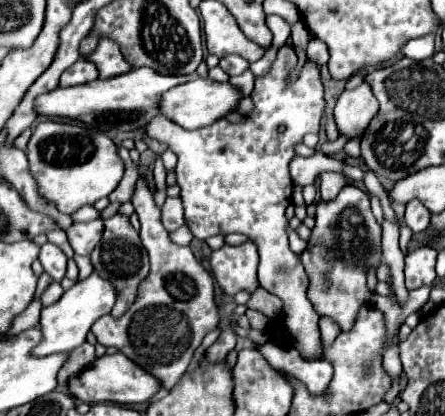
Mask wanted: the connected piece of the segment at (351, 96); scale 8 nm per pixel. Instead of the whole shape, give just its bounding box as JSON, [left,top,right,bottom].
[335,82,379,140]

